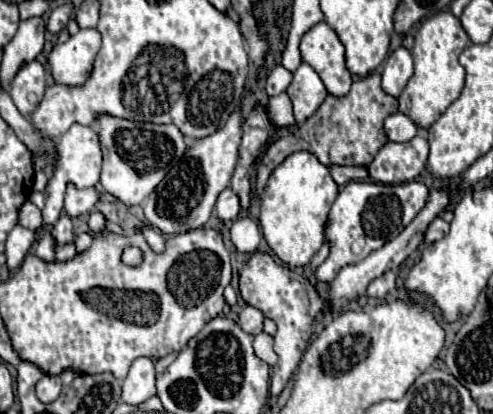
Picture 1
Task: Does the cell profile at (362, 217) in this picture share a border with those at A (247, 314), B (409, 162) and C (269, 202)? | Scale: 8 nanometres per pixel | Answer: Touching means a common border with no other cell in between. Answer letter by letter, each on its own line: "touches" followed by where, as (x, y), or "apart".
A: apart
B: touches (391, 183)
C: touches (328, 214)

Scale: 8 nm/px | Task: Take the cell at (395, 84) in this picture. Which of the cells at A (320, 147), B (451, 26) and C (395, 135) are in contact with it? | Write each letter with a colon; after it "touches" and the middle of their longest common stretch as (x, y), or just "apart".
A: touches (383, 89)
B: touches (412, 73)
C: apart

